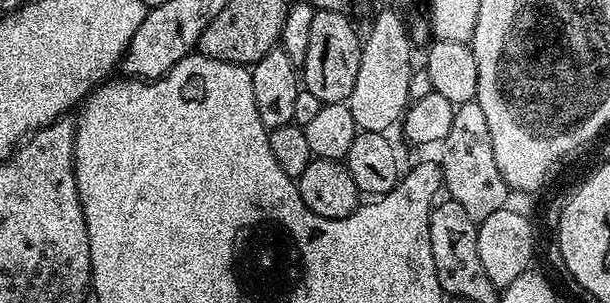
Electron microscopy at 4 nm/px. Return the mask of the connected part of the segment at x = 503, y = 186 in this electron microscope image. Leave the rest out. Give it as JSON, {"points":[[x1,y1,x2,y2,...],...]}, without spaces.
{"points":[[473,98,467,103,460,103,456,106,453,113,453,125,443,139,441,150,443,150,442,186,449,198,457,201,457,205,461,205,461,209,465,209,465,213,469,213,471,219,481,221,489,217,489,213,497,213,508,206,509,188,507,182,501,177,501,169,497,169,497,160,493,158,493,137,489,137,489,120,485,118,485,112,481,109,478,99]]}

